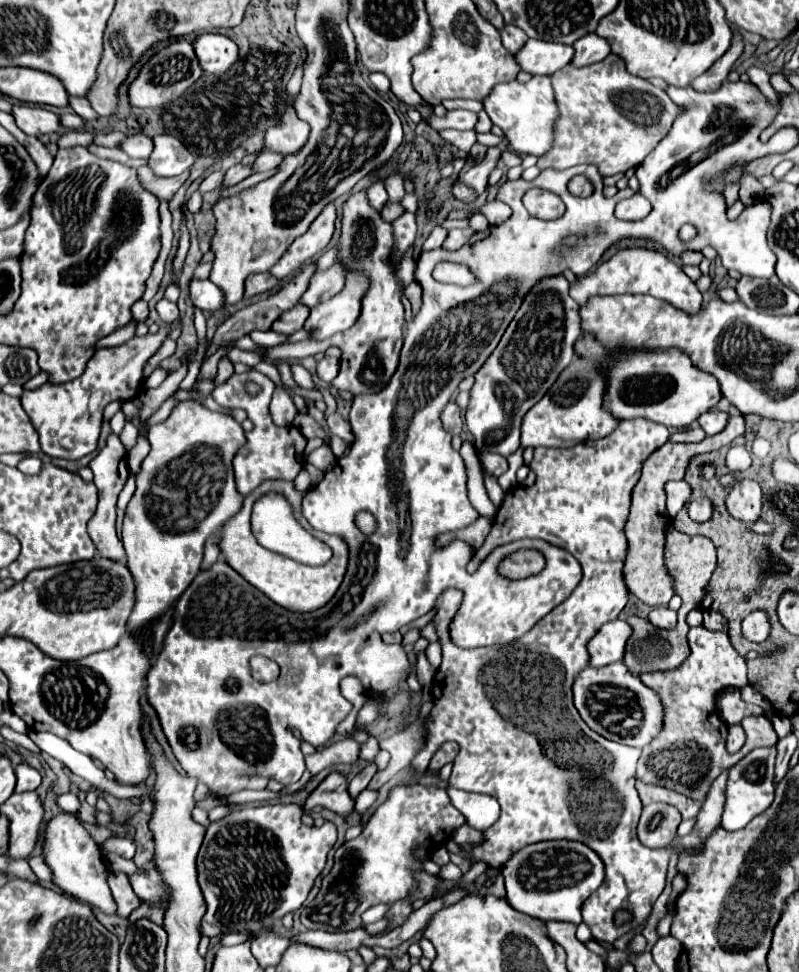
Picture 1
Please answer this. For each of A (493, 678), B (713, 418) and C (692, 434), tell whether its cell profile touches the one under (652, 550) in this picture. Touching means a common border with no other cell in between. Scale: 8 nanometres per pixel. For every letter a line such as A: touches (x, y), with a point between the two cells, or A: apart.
A: touches (628, 514)
B: touches (722, 429)
C: touches (687, 442)

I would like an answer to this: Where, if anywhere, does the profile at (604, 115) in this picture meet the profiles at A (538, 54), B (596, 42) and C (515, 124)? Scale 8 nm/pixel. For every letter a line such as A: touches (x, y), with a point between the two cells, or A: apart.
A: touches (559, 69)
B: touches (590, 63)
C: touches (555, 118)

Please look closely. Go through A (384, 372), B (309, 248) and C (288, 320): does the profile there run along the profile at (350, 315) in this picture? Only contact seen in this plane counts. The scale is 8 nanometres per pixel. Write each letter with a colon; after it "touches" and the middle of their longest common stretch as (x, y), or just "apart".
A: touches (359, 312)
B: apart
C: touches (307, 317)

